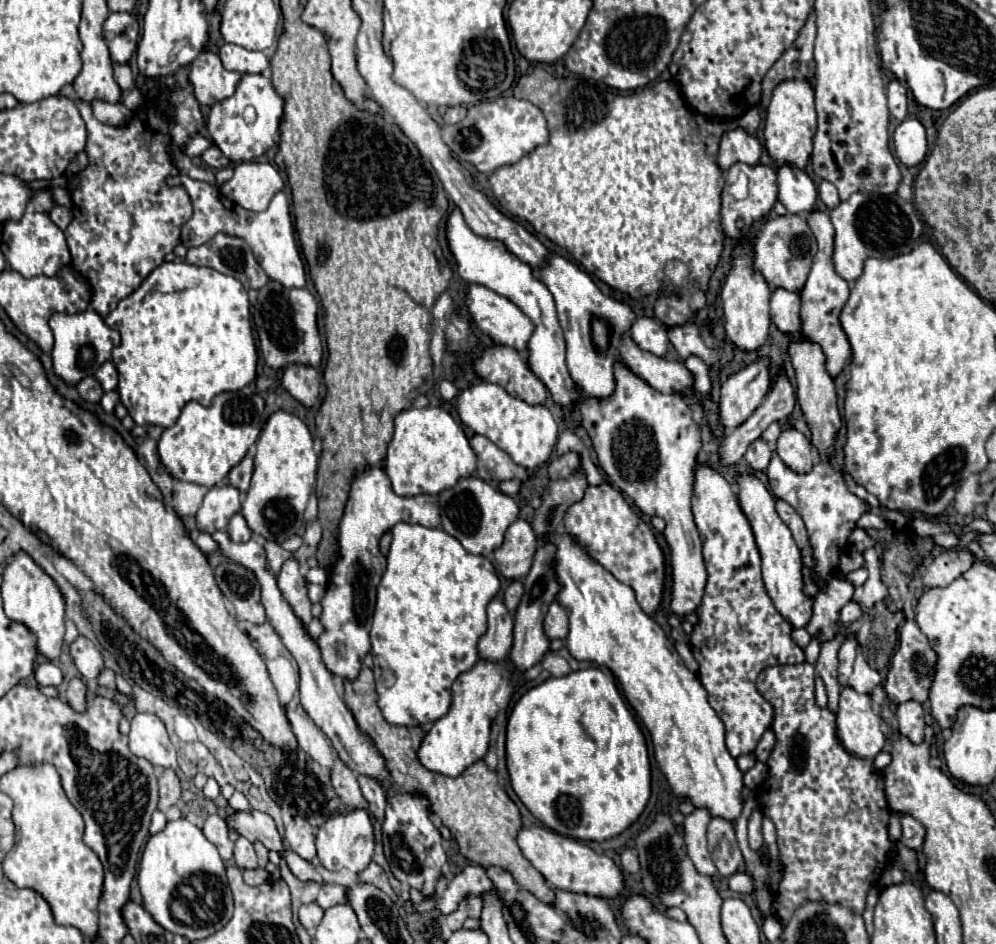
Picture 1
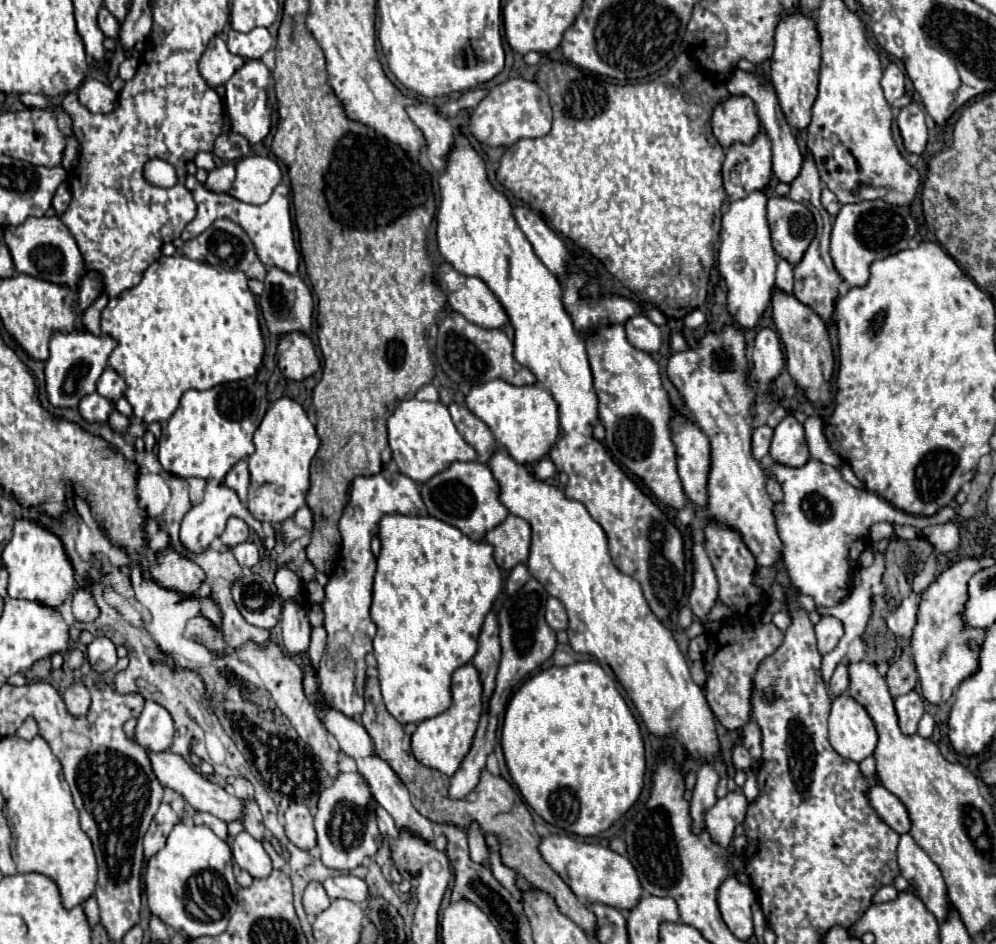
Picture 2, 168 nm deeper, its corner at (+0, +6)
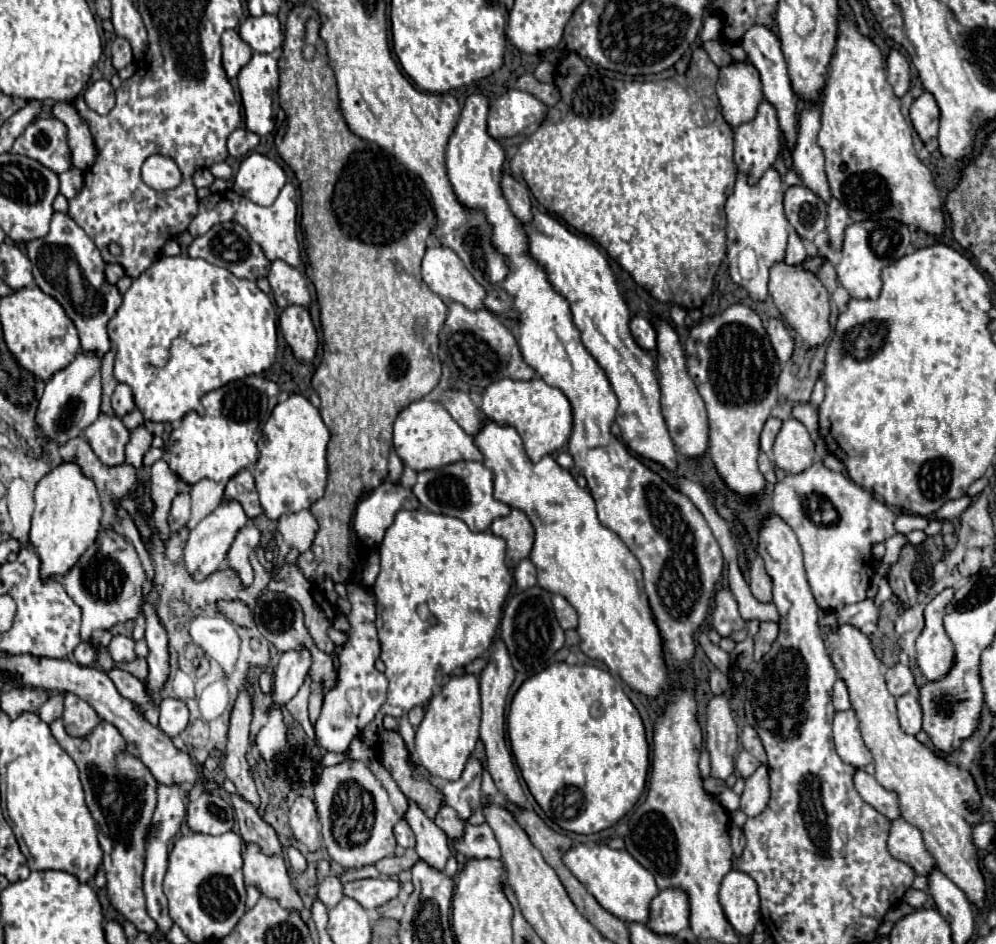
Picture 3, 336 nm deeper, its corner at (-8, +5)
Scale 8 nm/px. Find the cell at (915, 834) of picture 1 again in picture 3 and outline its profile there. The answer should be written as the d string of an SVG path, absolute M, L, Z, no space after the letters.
M857 769L853 773L853 785L855 785L857 793L871 807L875 807L879 813L883 813L887 819L897 819L899 817L899 803L897 803L895 793L883 789L873 775L865 773L863 769Z

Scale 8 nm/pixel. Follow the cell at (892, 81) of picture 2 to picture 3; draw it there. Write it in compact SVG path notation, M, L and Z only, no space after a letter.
M893 49L887 57L887 81L891 83L897 97L903 97L909 91L911 81L909 61L897 49Z

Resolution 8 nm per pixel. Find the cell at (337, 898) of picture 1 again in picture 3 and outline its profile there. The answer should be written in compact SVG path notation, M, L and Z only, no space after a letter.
M361 879L345 883L345 895L359 901L365 909L377 909L391 899L395 899L401 891L397 879Z

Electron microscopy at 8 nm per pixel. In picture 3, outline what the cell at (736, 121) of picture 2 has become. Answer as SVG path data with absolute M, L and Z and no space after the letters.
M731 61L719 67L717 97L721 101L721 111L731 127L751 121L755 109L763 99L759 71L749 61Z

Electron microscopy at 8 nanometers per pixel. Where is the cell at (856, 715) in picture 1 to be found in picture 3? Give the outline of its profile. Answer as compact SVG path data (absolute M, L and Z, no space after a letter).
M853 709L843 711L843 713L835 713L833 739L835 739L835 749L837 749L839 757L847 765L863 769L865 765L869 765L873 761L871 751L863 743L859 723L857 723Z

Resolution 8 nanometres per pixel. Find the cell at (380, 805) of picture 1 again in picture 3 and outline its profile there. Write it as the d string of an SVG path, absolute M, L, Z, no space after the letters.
M401 819L397 825L395 825L395 837L397 837L397 843L403 845L405 849L407 847L415 847L415 835L411 831L411 827L407 825L405 819Z

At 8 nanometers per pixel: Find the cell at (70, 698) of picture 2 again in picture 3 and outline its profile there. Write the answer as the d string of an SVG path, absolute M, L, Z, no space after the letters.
M69 693L65 697L65 711L63 711L63 725L71 737L87 737L101 721L99 715L87 705L83 699Z

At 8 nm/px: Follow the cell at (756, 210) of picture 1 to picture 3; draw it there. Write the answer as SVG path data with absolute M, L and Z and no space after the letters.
M763 99L757 107L757 115L733 129L735 133L735 163L739 171L751 175L755 183L765 169L769 169L781 149L781 129L775 107Z

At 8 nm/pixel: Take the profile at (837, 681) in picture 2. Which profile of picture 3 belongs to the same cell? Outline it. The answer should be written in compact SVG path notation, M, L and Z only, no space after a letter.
M841 679L833 687L833 707L835 707L835 711L847 711L847 709L851 709L847 685Z

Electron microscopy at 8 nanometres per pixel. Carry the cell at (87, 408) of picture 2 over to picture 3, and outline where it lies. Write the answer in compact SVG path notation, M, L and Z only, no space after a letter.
M101 413L99 419L85 429L85 435L103 465L115 467L125 463L125 445L129 441L129 431L119 417Z

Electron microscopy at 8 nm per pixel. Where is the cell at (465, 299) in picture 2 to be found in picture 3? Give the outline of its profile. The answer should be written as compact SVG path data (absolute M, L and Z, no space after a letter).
M443 245L427 247L421 261L423 281L443 299L453 299L467 309L483 309L485 289L467 273L463 261Z

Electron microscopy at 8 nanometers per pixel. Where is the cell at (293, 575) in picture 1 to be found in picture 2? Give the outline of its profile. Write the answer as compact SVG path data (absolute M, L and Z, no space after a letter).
M287 600L283 604L281 630L283 630L283 646L289 654L305 654L307 652L311 624L309 624L307 610L301 608L301 604L297 600Z

